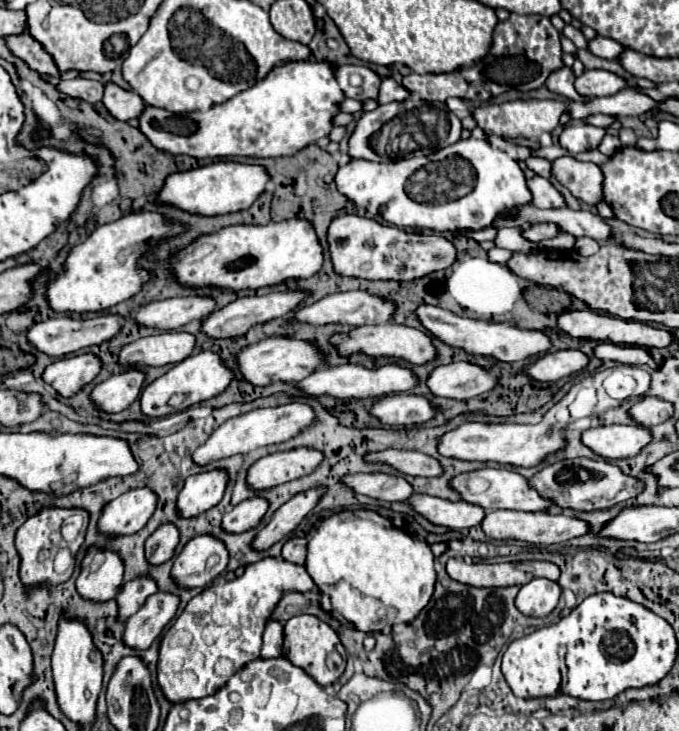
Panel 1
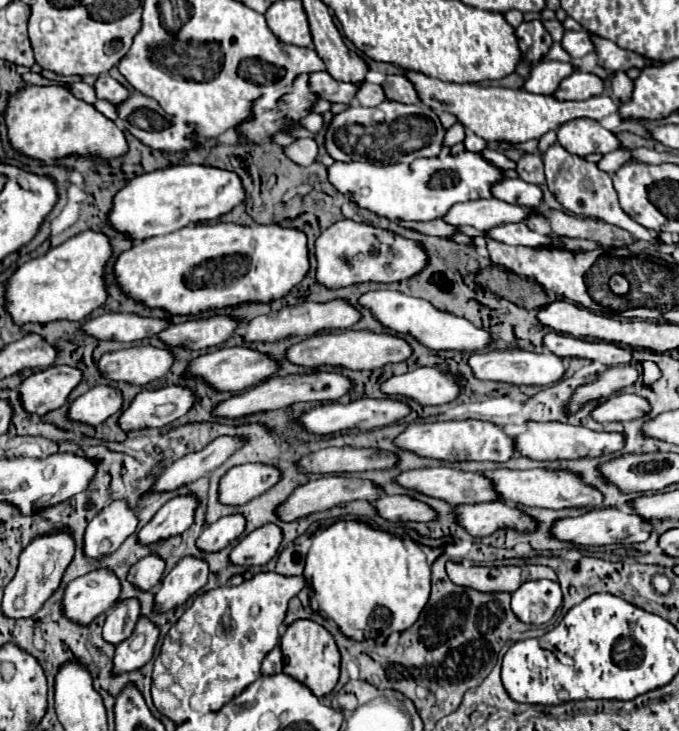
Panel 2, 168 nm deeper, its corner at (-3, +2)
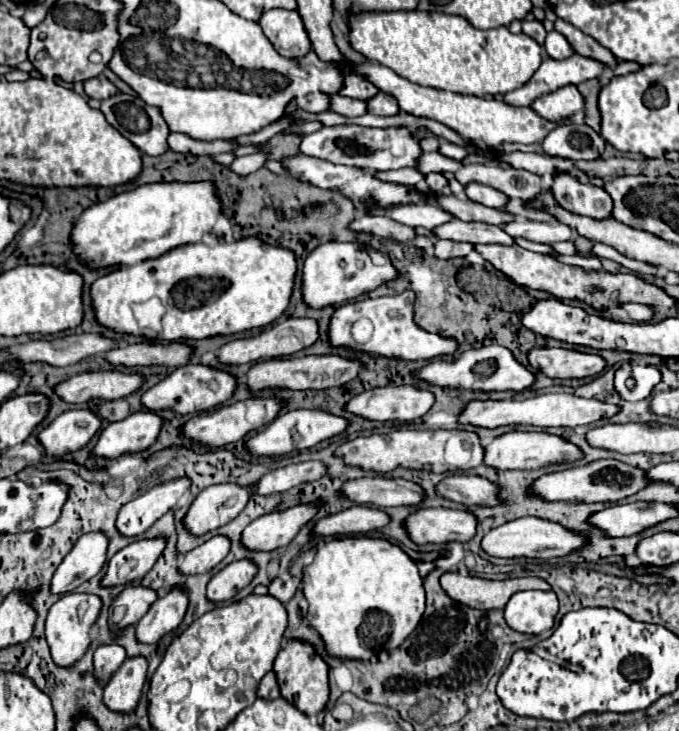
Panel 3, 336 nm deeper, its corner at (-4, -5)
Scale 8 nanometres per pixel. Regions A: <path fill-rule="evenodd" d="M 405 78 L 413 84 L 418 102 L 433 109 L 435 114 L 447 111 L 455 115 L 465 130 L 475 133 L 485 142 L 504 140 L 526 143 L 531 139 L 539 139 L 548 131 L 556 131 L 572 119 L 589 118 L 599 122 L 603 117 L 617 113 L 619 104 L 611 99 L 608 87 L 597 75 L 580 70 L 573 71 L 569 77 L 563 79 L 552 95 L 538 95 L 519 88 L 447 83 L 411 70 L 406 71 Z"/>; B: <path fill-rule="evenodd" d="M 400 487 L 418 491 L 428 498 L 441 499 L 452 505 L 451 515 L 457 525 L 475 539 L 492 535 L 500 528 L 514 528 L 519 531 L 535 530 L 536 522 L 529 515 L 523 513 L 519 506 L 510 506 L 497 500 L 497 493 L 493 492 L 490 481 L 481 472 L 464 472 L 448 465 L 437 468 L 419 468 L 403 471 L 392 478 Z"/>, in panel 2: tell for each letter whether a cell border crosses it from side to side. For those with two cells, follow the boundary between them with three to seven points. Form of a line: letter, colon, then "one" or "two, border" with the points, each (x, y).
A: two, border (608, 92), (582, 100), (558, 100), (551, 96)
B: two, border (495, 500), (461, 503), (452, 506)

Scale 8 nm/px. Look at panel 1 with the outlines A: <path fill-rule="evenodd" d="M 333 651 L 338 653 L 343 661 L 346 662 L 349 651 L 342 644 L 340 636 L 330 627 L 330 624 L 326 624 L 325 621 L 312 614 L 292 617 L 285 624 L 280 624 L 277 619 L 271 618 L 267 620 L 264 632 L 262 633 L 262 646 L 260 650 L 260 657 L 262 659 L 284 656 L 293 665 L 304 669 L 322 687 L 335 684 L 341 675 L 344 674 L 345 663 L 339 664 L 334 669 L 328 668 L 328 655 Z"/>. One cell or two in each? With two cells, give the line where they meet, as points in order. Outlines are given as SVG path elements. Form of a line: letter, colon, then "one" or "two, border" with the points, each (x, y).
A: two, border (283, 624), (282, 640), (281, 655)

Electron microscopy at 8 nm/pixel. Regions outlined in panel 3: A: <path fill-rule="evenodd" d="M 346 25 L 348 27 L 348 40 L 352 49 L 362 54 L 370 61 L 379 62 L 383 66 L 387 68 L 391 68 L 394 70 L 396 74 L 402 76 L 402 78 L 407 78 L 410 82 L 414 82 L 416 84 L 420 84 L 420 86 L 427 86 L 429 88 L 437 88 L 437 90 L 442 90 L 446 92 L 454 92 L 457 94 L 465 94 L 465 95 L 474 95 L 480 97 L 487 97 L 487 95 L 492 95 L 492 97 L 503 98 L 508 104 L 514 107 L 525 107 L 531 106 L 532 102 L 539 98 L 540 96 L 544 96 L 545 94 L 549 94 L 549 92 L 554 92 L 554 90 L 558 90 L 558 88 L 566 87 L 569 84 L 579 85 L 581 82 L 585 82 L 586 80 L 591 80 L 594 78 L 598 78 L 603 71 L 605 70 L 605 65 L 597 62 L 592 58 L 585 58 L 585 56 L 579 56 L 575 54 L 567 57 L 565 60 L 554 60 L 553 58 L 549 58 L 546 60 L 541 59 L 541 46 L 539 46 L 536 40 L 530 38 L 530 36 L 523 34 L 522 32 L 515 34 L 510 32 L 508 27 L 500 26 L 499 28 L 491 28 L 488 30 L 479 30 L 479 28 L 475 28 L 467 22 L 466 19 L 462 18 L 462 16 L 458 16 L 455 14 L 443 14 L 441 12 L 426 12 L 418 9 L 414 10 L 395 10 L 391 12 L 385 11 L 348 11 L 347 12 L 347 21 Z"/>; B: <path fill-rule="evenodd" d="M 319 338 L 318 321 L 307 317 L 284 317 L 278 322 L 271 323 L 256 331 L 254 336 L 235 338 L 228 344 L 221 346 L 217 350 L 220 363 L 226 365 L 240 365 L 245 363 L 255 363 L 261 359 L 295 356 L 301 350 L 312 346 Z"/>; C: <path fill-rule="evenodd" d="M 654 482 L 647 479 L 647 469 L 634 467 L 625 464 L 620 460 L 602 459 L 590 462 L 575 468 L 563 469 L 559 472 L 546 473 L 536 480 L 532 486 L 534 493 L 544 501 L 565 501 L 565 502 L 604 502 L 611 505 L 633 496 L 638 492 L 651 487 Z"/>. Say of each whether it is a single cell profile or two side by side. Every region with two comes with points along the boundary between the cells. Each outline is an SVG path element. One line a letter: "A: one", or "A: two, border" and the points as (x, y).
A: two, border (543, 60), (523, 84), (508, 91), (501, 97)
B: one
C: one

